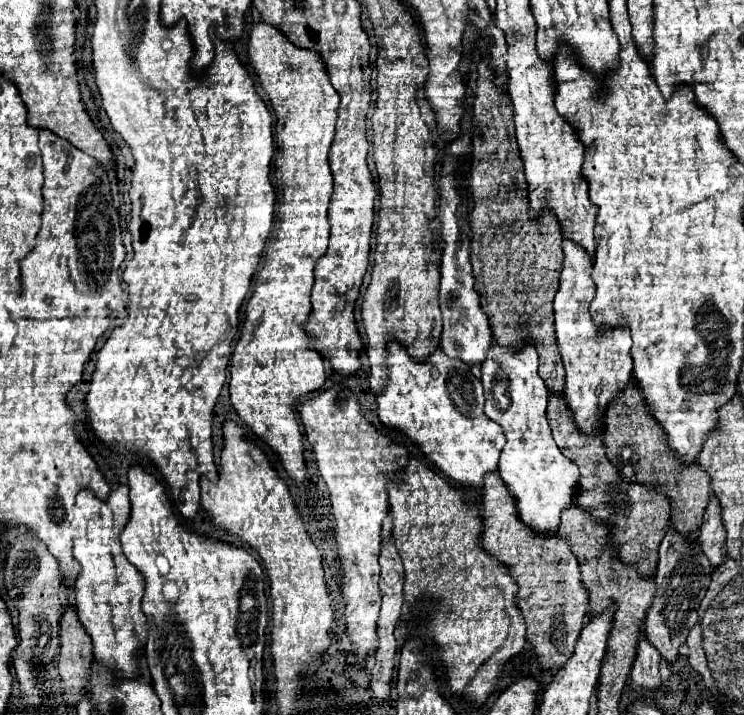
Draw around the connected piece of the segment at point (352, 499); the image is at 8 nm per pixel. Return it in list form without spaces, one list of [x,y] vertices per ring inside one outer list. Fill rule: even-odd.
[[[334,385],[300,403],[296,409],[306,429],[308,443],[316,455],[320,475],[330,491],[336,543],[340,563],[346,573],[342,583],[342,593],[346,599],[346,629],[354,643],[352,651],[360,657],[360,661],[364,661],[364,657],[378,647],[376,621],[382,603],[378,589],[378,555],[382,519],[388,511],[386,481],[392,479],[394,471],[404,467],[408,451],[404,443],[394,441],[364,417],[356,393],[348,387]]]

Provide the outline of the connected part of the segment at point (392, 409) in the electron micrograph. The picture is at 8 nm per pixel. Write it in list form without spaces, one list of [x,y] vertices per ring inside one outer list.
[[[392,339],[386,343],[386,363],[386,383],[380,391],[374,391],[380,421],[388,427],[402,429],[414,443],[420,445],[422,453],[432,463],[436,463],[436,467],[448,477],[460,481],[462,485],[482,487],[484,473],[498,469],[498,457],[506,439],[504,429],[484,415],[484,393],[480,379],[472,375],[466,363],[460,363],[458,359],[448,359],[442,347],[438,347],[426,361],[414,361],[402,343]]]

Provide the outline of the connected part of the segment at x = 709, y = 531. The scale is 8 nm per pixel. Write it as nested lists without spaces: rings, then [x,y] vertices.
[[[712,495],[704,511],[700,541],[702,541],[702,551],[708,555],[712,567],[718,567],[726,551],[724,551],[724,523],[720,519],[720,503],[716,503],[716,495]]]

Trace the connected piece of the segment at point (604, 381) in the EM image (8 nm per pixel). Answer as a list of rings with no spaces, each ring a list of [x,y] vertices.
[[[562,239],[564,249],[564,269],[560,273],[560,289],[554,297],[556,315],[556,341],[560,347],[560,357],[566,369],[564,395],[574,419],[582,431],[590,431],[600,415],[610,405],[612,397],[628,385],[632,373],[630,357],[630,331],[626,325],[618,327],[598,327],[590,315],[590,301],[594,299],[594,283],[590,277],[592,257],[574,243],[572,239]]]

